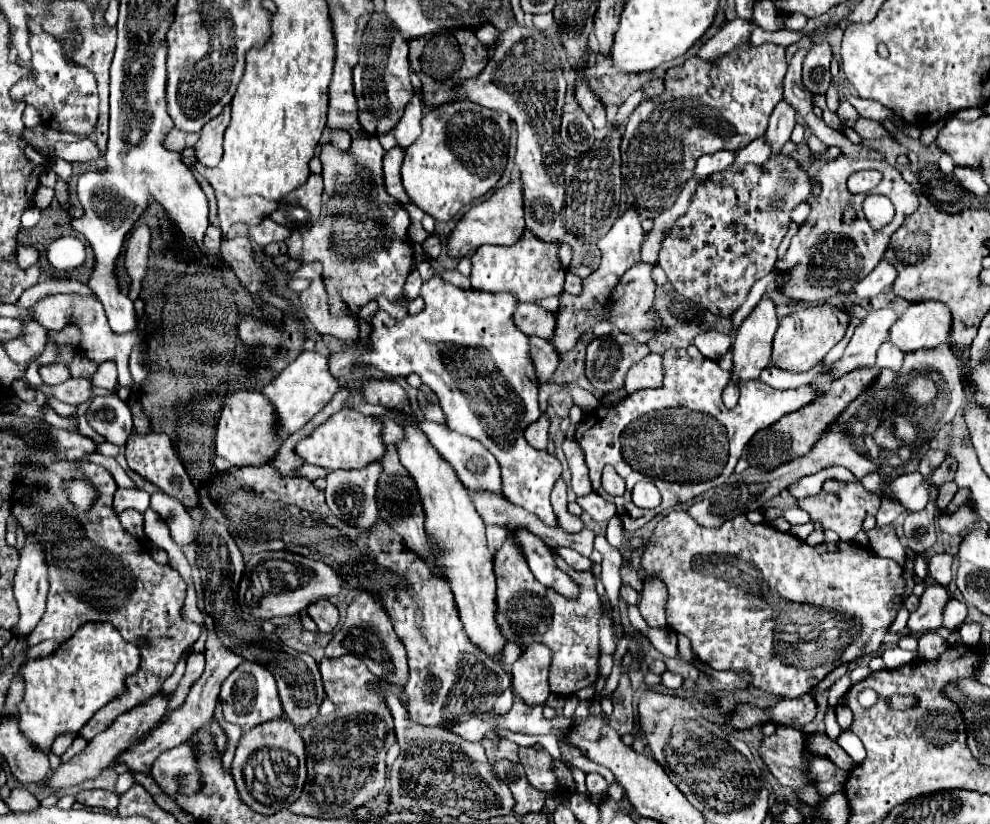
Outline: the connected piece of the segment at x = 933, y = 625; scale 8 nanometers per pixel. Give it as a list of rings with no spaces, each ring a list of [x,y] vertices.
[[[930,585],[926,587],[924,595],[920,597],[920,607],[910,613],[908,629],[910,631],[938,631],[942,627],[942,613],[944,605],[948,603],[946,587],[942,585]]]

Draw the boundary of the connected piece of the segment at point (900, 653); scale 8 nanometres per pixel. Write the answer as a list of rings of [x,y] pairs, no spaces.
[[[900,647],[886,649],[886,651],[884,651],[884,663],[886,663],[886,667],[890,667],[890,669],[900,667],[900,665],[906,665],[906,663],[912,661],[912,659],[914,659],[914,653],[904,651],[904,649],[900,649]]]

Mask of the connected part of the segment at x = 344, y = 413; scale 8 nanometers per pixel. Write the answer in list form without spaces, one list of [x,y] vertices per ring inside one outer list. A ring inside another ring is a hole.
[[[344,407],[336,415],[332,415],[324,425],[320,425],[312,437],[302,439],[296,445],[296,453],[306,461],[320,465],[328,471],[336,469],[360,469],[372,461],[380,461],[386,453],[386,445],[382,441],[382,423],[374,415],[362,415],[350,407]]]

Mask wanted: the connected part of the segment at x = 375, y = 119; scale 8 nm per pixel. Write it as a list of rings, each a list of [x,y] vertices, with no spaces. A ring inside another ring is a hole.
[[[374,11],[360,45],[360,61],[352,71],[354,95],[358,99],[358,121],[368,135],[384,135],[396,127],[404,107],[412,97],[410,83],[410,61],[408,61],[408,39],[384,17],[384,13]]]

